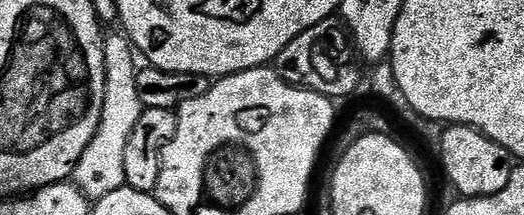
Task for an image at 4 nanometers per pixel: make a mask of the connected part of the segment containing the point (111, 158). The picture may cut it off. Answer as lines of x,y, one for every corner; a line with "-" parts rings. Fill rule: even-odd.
106,35
103,40
105,63
105,90
99,100
99,123
93,140
83,150
75,173
75,184
86,197
100,198
118,191
125,184
123,154
127,138
137,125
143,105
137,88
137,68
133,65
134,49
124,35

